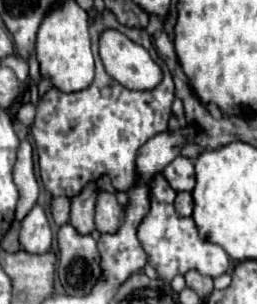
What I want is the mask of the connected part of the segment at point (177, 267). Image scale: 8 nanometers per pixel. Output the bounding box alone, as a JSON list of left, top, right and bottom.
[137,182,231,280]

